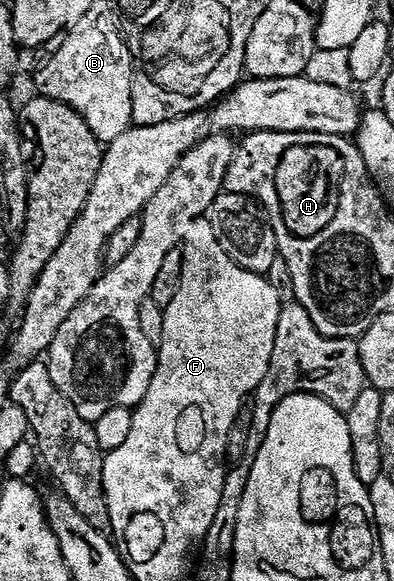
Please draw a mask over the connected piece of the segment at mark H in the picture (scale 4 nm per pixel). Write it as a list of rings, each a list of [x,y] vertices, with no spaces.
[[[298,146],[286,150],[275,172],[275,186],[282,201],[283,220],[293,236],[317,236],[334,220],[344,172],[342,152],[330,146]]]

